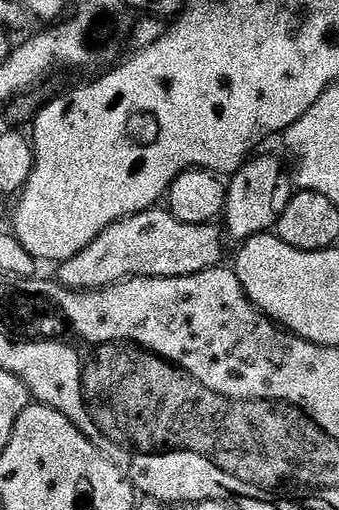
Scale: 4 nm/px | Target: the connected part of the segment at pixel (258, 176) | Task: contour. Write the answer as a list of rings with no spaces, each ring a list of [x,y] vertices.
[[[255,158],[245,161],[244,165],[231,175],[226,186],[228,200],[222,218],[223,221],[228,221],[226,234],[229,239],[247,240],[256,234],[269,233],[282,216],[282,212],[286,212],[294,193],[293,179],[290,177],[289,171],[287,174],[280,167],[278,159]]]

